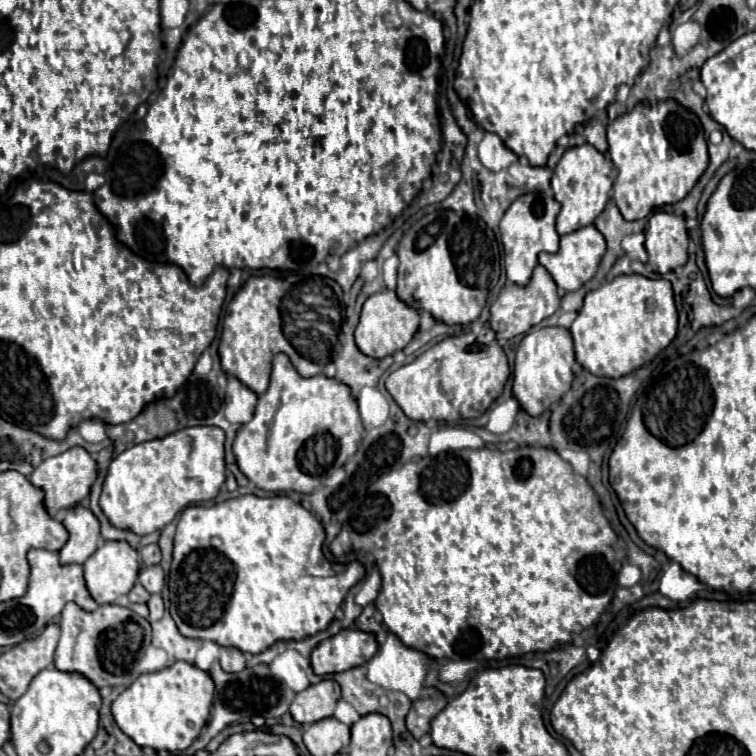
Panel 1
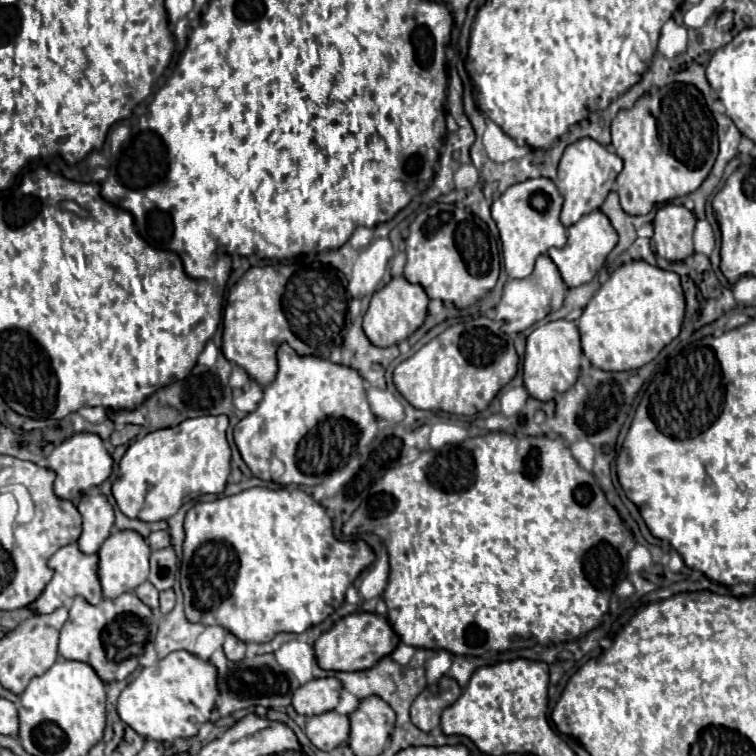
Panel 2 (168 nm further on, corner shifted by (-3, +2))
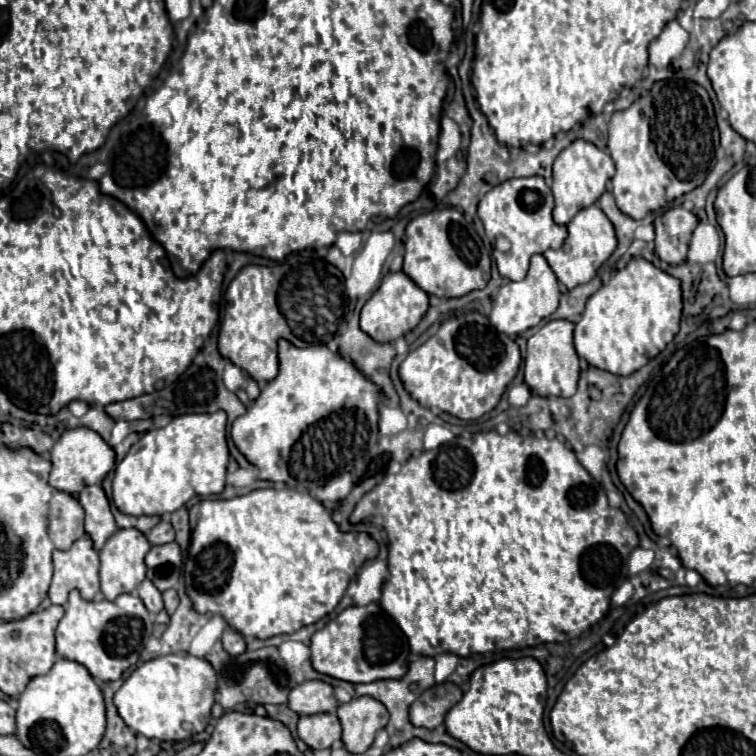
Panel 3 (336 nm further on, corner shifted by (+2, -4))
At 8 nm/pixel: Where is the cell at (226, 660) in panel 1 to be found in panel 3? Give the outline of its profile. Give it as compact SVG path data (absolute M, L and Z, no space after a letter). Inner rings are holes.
M227 627L223 633L223 647L229 655L241 655L245 651L245 639L241 633L237 633L233 627Z

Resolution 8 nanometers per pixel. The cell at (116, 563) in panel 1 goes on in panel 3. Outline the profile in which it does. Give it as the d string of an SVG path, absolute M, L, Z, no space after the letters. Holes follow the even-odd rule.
M119 529L117 533L113 533L105 547L99 551L101 557L101 567L99 567L99 577L101 577L101 591L105 595L105 599L113 601L117 595L121 593L133 593L141 581L145 579L147 567L145 567L145 555L151 549L151 543L147 541L147 537L139 531L139 529Z

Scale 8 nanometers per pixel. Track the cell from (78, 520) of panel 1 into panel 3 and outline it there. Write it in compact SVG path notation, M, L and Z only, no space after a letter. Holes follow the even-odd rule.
M89 485L79 493L79 503L85 509L85 531L91 535L95 549L101 549L105 541L117 531L115 519L111 519L111 507L101 485Z

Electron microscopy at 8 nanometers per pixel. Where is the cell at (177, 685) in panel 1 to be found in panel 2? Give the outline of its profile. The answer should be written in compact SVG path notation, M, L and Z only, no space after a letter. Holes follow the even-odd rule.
M174 651L156 665L144 667L140 675L120 693L116 709L120 719L144 739L174 743L198 733L198 729L210 719L216 697L216 667L188 651Z

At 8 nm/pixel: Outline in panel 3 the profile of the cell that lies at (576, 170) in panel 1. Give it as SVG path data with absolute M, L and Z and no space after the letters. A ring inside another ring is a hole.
M577 139L569 147L565 147L555 163L553 163L553 197L555 197L555 209L553 209L553 219L559 225L567 225L573 215L589 205L593 205L605 191L607 181L613 177L615 165L609 153L597 149L593 143Z

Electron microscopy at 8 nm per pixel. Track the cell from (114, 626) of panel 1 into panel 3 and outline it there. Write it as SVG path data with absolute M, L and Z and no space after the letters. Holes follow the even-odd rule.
M71 591L65 615L55 631L57 653L85 665L95 681L121 679L123 671L137 663L137 653L141 653L143 647L145 623L151 623L151 615L137 595L125 593L115 601L85 601L79 591Z

